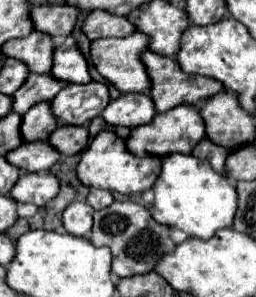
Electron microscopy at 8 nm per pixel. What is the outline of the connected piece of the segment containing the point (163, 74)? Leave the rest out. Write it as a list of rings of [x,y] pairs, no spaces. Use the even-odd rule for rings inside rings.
[[[148,49],[142,55],[142,63],[146,65],[146,71],[148,71],[150,81],[152,81],[152,99],[154,99],[154,105],[156,105],[158,113],[164,113],[164,111],[172,109],[176,105],[182,105],[182,101],[200,107],[206,99],[224,91],[224,87],[220,87],[220,81],[216,81],[216,79],[198,79],[194,75],[188,75],[188,73],[182,71],[182,67],[176,63],[174,57],[154,53],[152,49]]]

